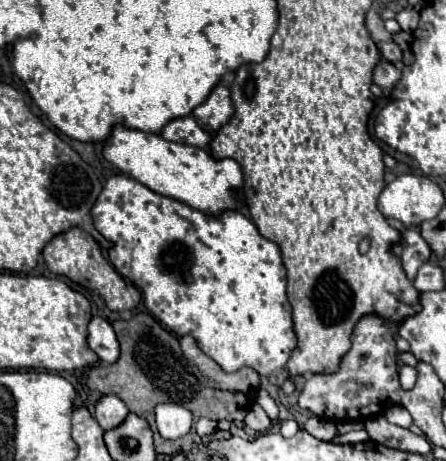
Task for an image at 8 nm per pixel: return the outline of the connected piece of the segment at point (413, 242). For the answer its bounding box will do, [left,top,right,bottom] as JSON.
[392,228,430,280]

